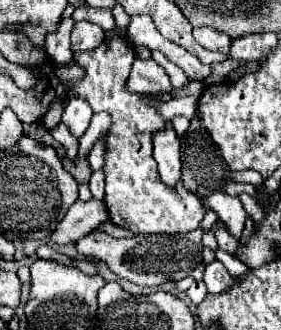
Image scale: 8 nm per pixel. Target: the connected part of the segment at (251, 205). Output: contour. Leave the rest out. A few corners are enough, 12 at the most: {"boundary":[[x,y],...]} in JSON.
{"boundary":[[239,195],[245,211],[257,226],[263,218],[264,209],[255,197]]}

